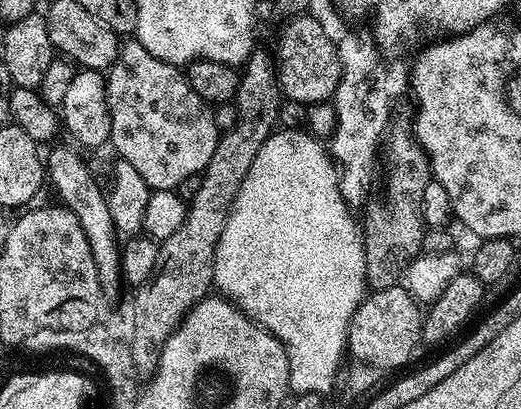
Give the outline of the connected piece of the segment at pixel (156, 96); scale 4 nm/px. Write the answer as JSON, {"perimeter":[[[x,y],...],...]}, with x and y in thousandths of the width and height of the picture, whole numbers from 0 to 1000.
{"perimeter":[[[246,98],[232,110],[226,142],[203,176],[202,193],[213,359],[219,357],[232,394],[250,401],[269,423],[290,465],[340,462],[361,430],[388,423],[395,413],[426,323],[413,298],[405,252],[376,232],[344,164],[301,147],[263,98]]]}

